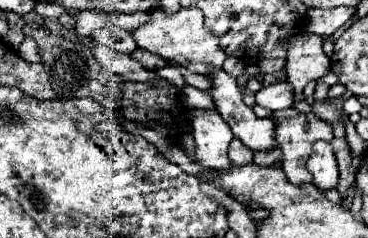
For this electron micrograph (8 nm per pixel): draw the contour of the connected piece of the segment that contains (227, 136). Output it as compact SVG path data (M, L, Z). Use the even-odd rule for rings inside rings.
M191 109L193 137L197 145L197 161L209 169L229 169L231 161L227 157L227 147L233 139L231 129L223 123L217 111Z

